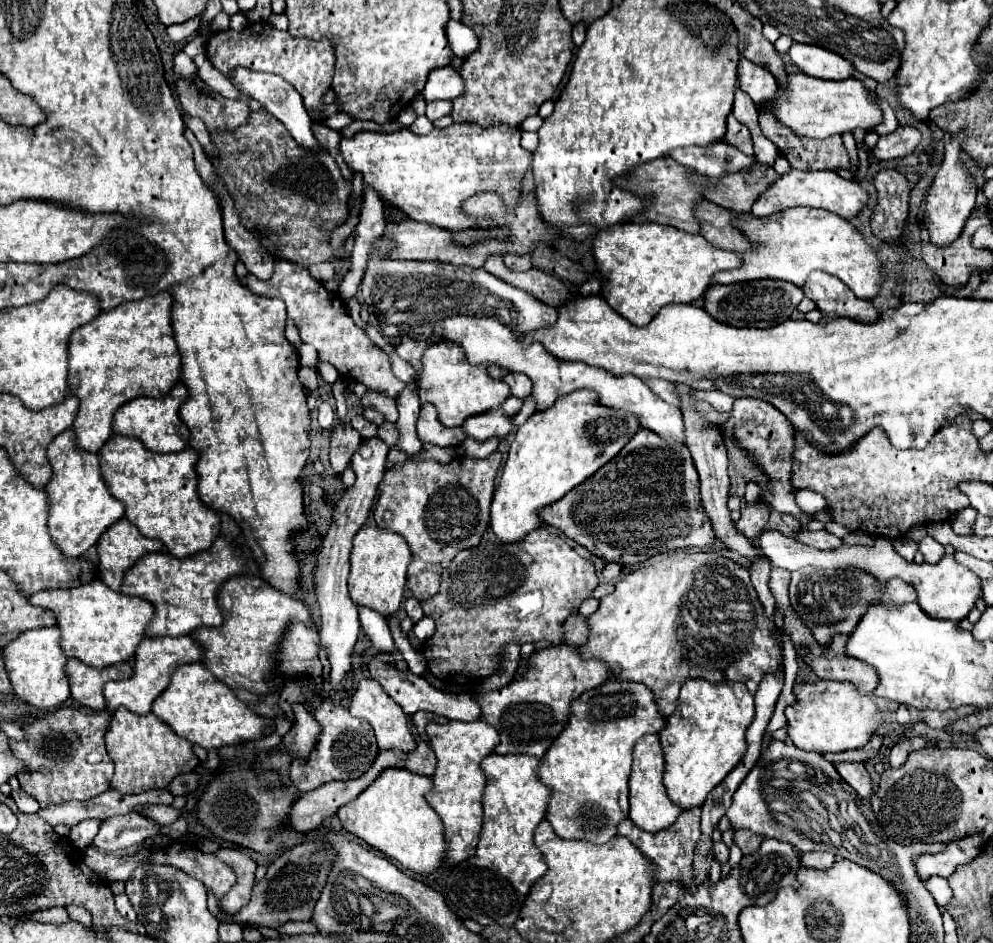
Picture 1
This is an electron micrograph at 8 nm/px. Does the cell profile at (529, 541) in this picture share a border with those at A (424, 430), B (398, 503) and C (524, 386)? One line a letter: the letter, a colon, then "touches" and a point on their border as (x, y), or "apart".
A: apart
B: touches (448, 566)
C: apart

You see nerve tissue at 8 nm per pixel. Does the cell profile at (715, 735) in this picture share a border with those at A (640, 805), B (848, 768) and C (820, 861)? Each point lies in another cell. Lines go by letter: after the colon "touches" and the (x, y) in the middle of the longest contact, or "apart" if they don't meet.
A: touches (663, 773)
B: apart
C: apart

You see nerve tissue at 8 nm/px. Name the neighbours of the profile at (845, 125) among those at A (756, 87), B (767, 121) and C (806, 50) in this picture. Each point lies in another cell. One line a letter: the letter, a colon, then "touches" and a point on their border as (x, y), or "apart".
A: touches (775, 95)
B: touches (799, 133)
C: touches (821, 77)

